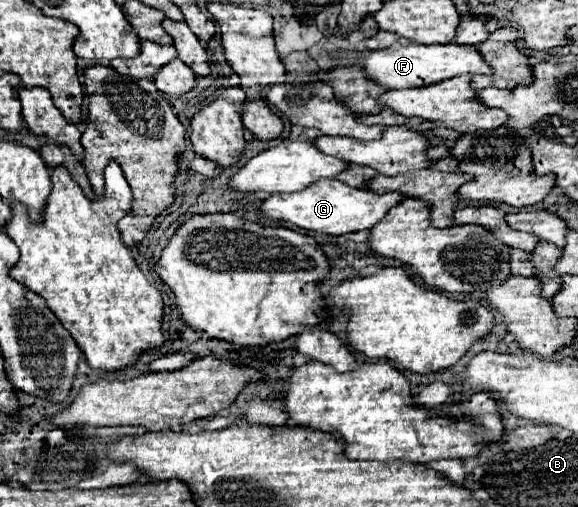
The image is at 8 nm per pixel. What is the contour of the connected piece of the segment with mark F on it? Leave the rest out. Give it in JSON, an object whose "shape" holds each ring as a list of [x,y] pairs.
{"shape":[[[451,42],[447,46],[423,46],[423,44],[409,44],[409,46],[401,46],[395,44],[387,50],[375,50],[369,52],[369,56],[363,56],[361,52],[337,52],[339,56],[347,56],[347,54],[357,54],[357,62],[365,64],[365,74],[367,78],[379,82],[381,86],[387,88],[419,88],[419,86],[429,86],[429,82],[443,82],[447,78],[453,76],[461,76],[461,74],[493,74],[491,66],[483,60],[481,52],[477,50],[477,46],[463,46],[457,42]]]}

